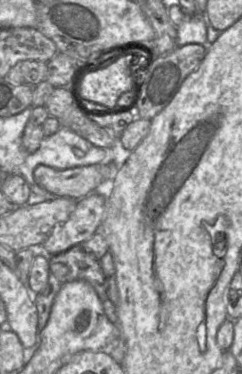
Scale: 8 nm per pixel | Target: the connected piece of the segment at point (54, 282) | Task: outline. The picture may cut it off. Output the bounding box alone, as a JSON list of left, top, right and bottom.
[34,245,118,334]

